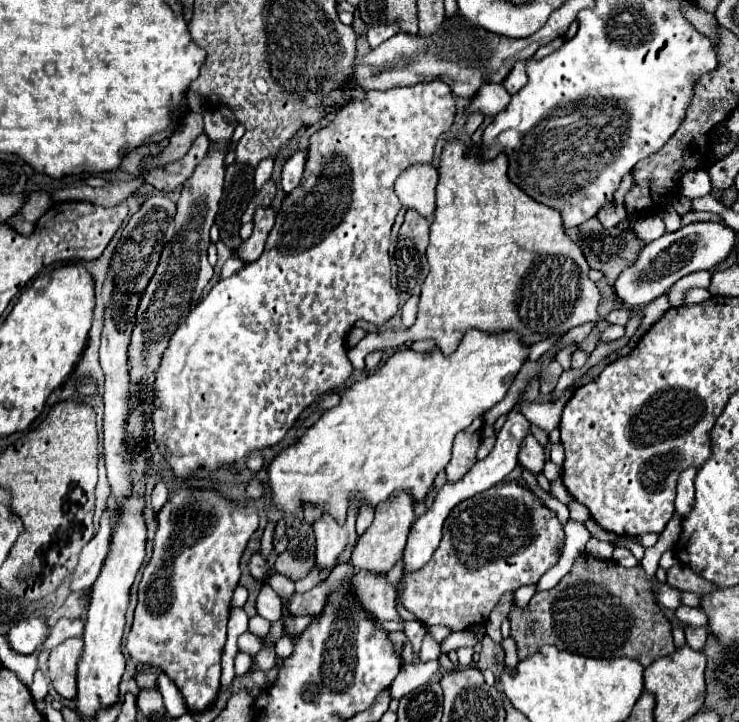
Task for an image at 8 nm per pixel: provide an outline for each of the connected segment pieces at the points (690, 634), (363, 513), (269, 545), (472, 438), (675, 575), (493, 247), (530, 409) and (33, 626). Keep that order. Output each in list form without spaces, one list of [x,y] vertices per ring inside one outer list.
[[[685,627],[685,639],[687,639],[687,645],[693,647],[695,651],[701,651],[705,647],[705,639],[707,639],[707,629],[705,627]]]
[[[363,503],[359,509],[359,517],[357,517],[357,535],[363,535],[365,529],[371,525],[371,521],[373,521],[373,505]]]
[[[269,522],[261,537],[261,555],[265,560],[268,560],[271,551],[273,550],[273,533],[276,524]]]
[[[475,419],[467,429],[455,435],[453,443],[453,459],[447,465],[447,481],[459,481],[475,463],[477,463],[477,449],[481,443],[481,427],[483,421]]]
[[[673,565],[669,571],[667,571],[667,583],[675,589],[681,589],[681,591],[693,591],[693,593],[711,593],[715,589],[719,589],[717,585],[709,583],[709,581],[703,581],[699,575],[691,573],[687,565]]]
[[[447,141],[439,157],[435,204],[427,247],[429,275],[421,287],[417,321],[407,331],[387,329],[367,333],[363,341],[349,347],[349,361],[355,369],[365,369],[365,355],[371,351],[385,351],[419,339],[435,339],[437,347],[449,355],[471,327],[479,327],[487,333],[515,329],[523,335],[525,345],[535,345],[553,333],[565,333],[577,325],[599,319],[597,305],[601,295],[597,285],[587,277],[589,265],[583,251],[565,235],[559,211],[537,203],[533,197],[525,195],[521,187],[511,183],[505,153],[499,153],[491,161],[483,161],[481,153],[469,153],[463,141]]]
[[[569,389],[563,393],[563,397],[557,403],[539,403],[539,401],[521,401],[521,413],[527,417],[527,421],[535,423],[537,427],[545,429],[547,433],[555,429],[561,421],[563,407],[569,399]]]
[[[29,617],[9,629],[7,641],[15,653],[29,655],[47,639],[47,625],[41,617]]]

